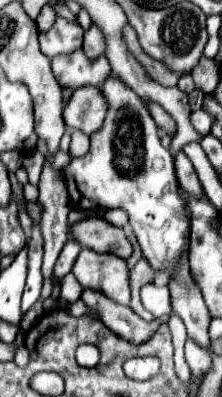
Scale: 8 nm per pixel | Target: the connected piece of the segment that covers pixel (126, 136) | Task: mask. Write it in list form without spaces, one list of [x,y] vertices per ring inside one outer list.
[[[113,76],[105,80],[103,92],[109,100],[109,112],[101,132],[93,132],[91,150],[81,158],[73,158],[59,170],[59,176],[67,186],[73,208],[123,208],[143,258],[155,272],[173,278],[181,260],[189,258],[191,220],[185,210],[171,152],[161,146],[157,124],[143,100],[129,86]]]

